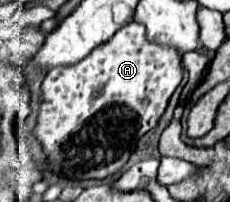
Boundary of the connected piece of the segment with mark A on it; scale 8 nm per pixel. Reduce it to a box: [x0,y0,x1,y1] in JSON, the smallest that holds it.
[33,21,181,181]

